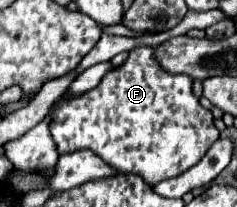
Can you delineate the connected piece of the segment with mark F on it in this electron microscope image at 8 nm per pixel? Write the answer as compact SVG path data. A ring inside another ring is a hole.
M151 48L131 50L125 64L113 68L109 74L105 74L105 78L101 78L101 86L97 86L97 90L89 90L89 94L79 94L77 98L69 98L69 92L65 92L53 104L49 128L59 154L83 148L93 150L117 172L137 174L151 186L161 180L179 176L181 172L195 166L219 138L211 110L205 110L193 96L193 80L183 74L171 76L161 70L161 66L157 66L153 58Z

